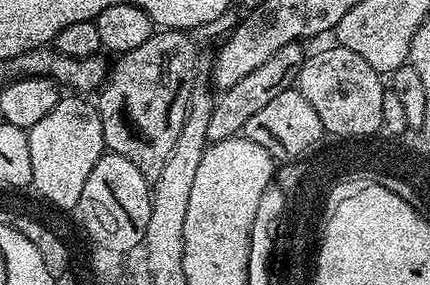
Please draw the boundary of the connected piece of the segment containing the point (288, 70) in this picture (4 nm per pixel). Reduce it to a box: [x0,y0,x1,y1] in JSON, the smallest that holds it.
[206,41,306,142]

